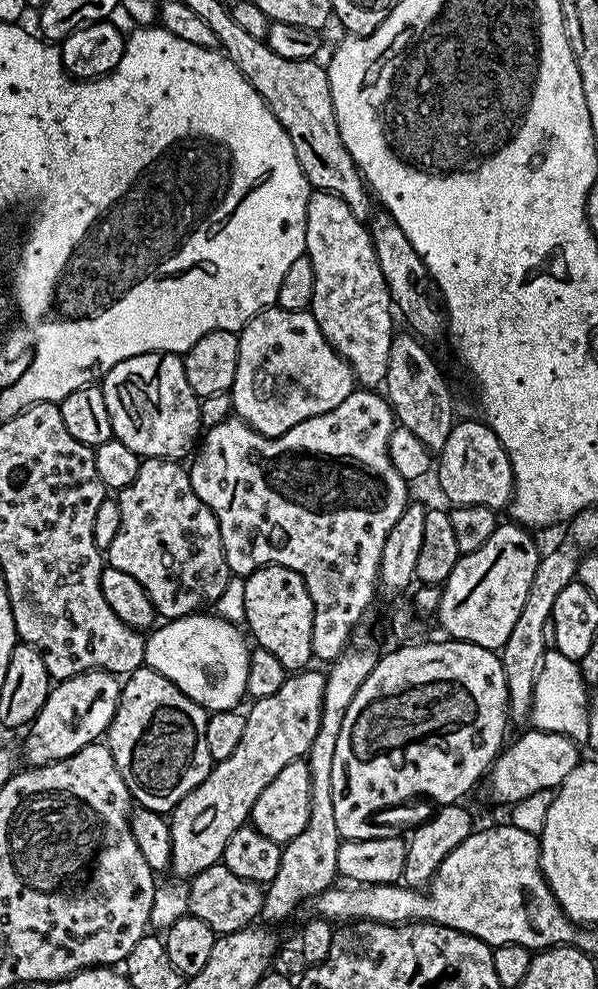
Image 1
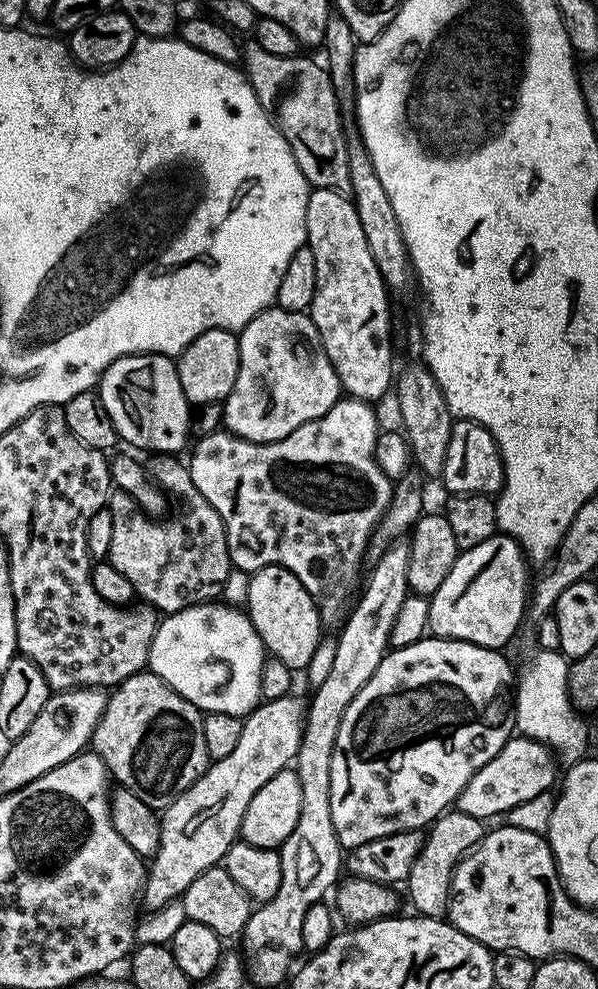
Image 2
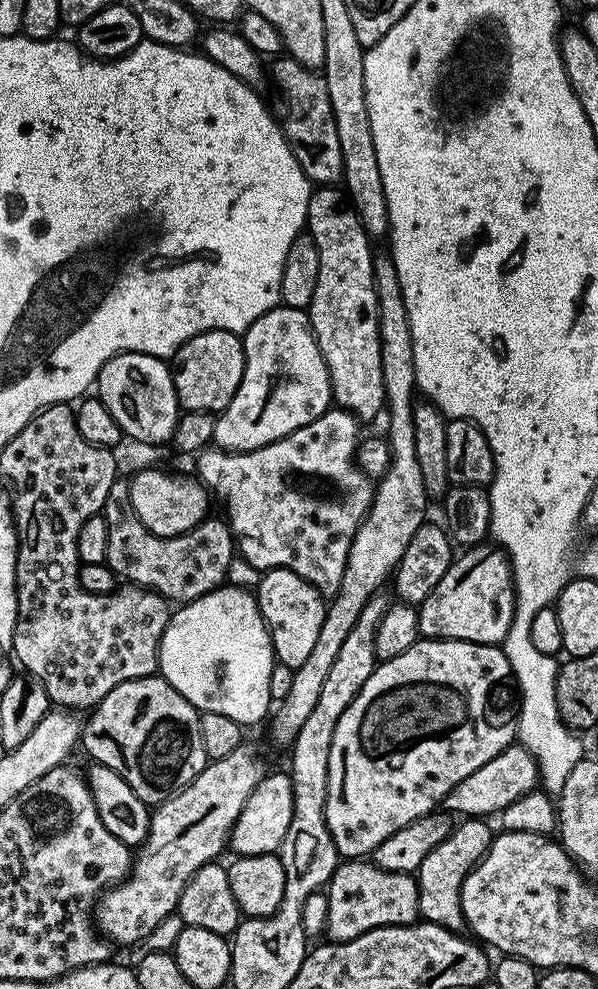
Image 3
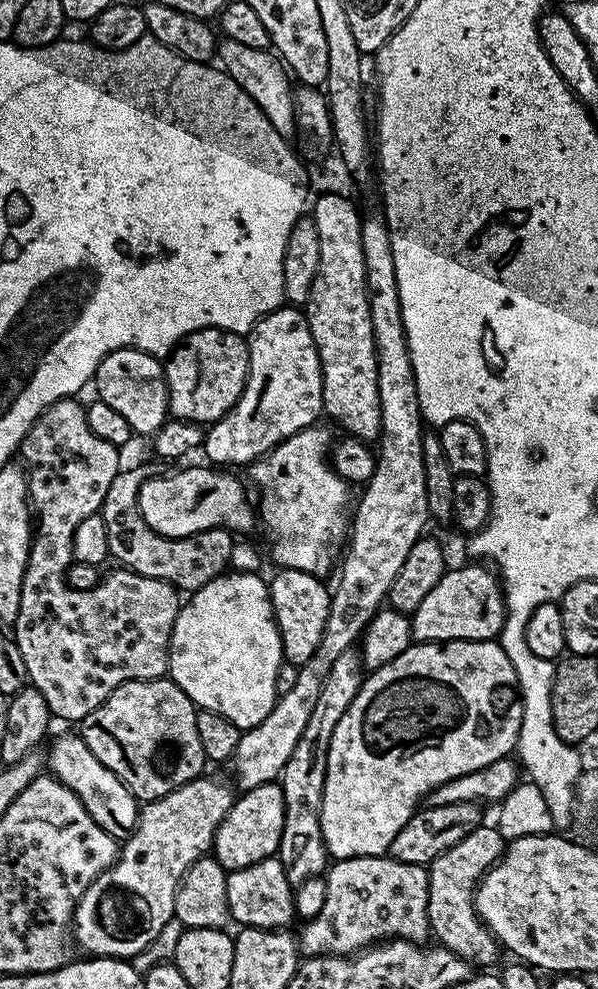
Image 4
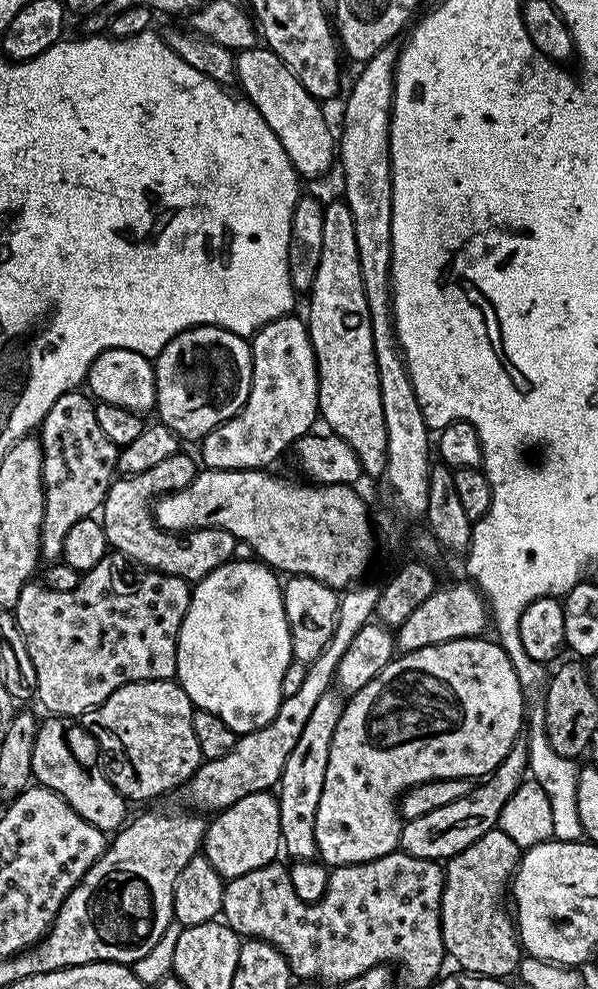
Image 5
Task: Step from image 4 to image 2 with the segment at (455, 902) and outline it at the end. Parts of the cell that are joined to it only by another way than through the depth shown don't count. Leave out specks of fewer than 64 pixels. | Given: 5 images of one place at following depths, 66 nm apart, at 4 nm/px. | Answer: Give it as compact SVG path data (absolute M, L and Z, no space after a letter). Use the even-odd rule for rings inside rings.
M449 810L432 821L424 837L422 850L418 850L418 858L414 858L414 866L410 866L410 874L406 881L408 896L416 907L413 909L419 915L440 918L447 913L452 887L452 869L483 838L485 831L485 821L455 810Z

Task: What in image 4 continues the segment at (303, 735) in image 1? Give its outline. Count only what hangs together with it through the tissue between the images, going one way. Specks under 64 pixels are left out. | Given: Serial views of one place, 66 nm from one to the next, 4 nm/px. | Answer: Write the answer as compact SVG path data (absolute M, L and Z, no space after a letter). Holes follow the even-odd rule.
M204 779L190 780L161 800L147 801L140 809L140 821L136 824L136 829L123 841L115 862L102 874L98 874L86 894L82 894L76 904L74 940L79 947L81 944L88 951L85 953L89 957L135 958L146 951L158 938L162 928L174 919L174 898L180 880L189 866L211 849L222 818L226 818L226 814L232 809L233 789L228 789L220 780Z

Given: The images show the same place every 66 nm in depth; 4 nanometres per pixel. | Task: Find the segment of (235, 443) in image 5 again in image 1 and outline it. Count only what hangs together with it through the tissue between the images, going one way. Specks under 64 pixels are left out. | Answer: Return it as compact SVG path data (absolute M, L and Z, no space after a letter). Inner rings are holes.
M266 308L249 320L238 335L238 366L230 389L232 411L258 434L286 434L298 422L342 406L357 387L352 367L330 346L311 311Z

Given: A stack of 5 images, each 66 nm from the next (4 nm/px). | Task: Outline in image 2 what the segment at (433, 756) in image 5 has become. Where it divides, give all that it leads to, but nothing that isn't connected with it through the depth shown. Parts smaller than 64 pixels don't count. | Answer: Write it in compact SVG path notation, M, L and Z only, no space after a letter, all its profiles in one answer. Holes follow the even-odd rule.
M425 638L405 648L392 648L382 658L378 670L374 670L374 678L370 678L370 682L358 690L354 702L350 702L334 742L334 754L330 762L330 818L334 818L334 830L338 834L341 849L351 850L366 842L374 842L374 838L386 838L386 834L427 829L433 820L443 816L455 805L458 794L462 794L472 775L486 766L486 762L490 762L498 750L502 750L514 732L514 672L512 676L512 668L504 654L495 648L483 648L461 640Z

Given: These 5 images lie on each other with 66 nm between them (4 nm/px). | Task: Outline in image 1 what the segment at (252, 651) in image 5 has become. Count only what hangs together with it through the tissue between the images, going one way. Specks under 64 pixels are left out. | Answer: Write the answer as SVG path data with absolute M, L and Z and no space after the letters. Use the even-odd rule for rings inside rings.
M201 610L153 627L144 642L144 662L158 674L170 678L170 682L174 682L174 686L178 686L186 698L213 713L236 708L239 700L245 699L250 670L250 644L237 625L218 615L208 614Z

